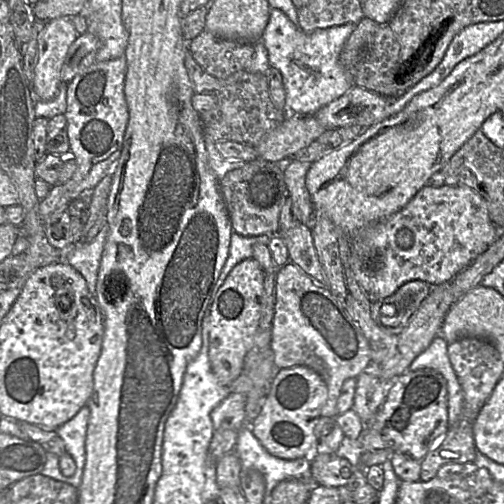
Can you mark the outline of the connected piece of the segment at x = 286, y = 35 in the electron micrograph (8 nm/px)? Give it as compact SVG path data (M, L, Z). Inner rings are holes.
M271 9L261 41L267 49L270 66L281 72L287 115L313 116L354 86L353 72L340 64L339 55L355 26L347 23L305 33L280 9Z

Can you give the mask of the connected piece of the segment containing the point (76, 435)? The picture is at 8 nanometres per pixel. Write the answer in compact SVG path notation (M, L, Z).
M87 405L83 406L76 415L57 428L57 434L65 443L66 452L68 452L78 467L79 480L78 482L69 483L75 488L79 488L83 470L86 461L86 434L90 418L90 409Z

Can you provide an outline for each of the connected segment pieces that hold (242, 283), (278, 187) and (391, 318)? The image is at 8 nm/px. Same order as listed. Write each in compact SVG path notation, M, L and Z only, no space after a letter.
M253 257L238 263L229 273L223 285L217 290L210 305L210 332L208 356L212 371L218 381L225 386L230 386L241 374L244 360L252 348L256 333L259 328L262 299L264 295L264 271L260 263Z
M261 158L245 162L220 180L220 191L235 233L242 236L277 235L280 212L288 196L284 164Z
M412 280L392 295L371 304L371 316L384 331L397 336L429 295L432 286L422 280Z

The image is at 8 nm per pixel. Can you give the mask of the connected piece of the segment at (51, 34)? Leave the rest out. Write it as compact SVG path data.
M69 17L44 22L38 33L37 62L32 92L37 100L50 101L63 83L61 68L71 45L79 34Z

